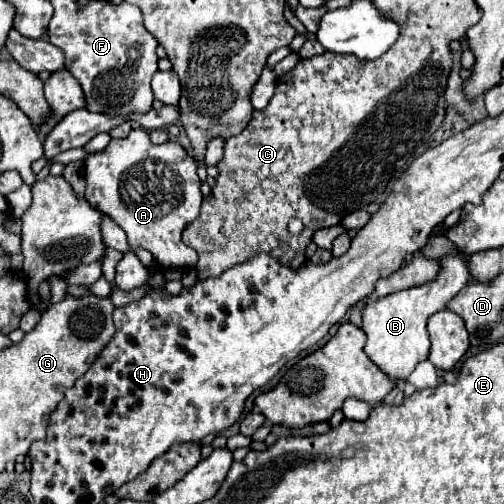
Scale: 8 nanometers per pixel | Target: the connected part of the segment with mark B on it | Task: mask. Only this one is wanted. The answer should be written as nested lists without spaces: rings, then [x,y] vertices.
[[[447,256],[447,258],[441,258],[439,262],[441,262],[441,272],[437,280],[371,300],[363,308],[361,330],[367,336],[363,350],[369,356],[369,360],[373,360],[397,384],[405,382],[409,374],[415,370],[415,366],[427,360],[429,356],[429,346],[431,346],[429,334],[427,334],[429,316],[445,310],[447,302],[467,284],[469,270],[463,264],[463,258]]]

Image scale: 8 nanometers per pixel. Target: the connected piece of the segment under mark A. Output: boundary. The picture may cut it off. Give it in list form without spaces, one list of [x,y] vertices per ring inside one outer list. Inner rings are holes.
[[[133,128],[127,138],[113,138],[103,152],[91,154],[85,162],[85,200],[93,204],[99,212],[109,216],[115,224],[123,228],[127,234],[131,248],[145,248],[153,254],[153,260],[159,268],[193,268],[197,262],[197,254],[181,242],[181,232],[187,224],[191,224],[199,216],[201,208],[201,190],[199,190],[199,176],[195,160],[181,148],[179,142],[165,142],[153,144],[149,134],[143,128]]]

